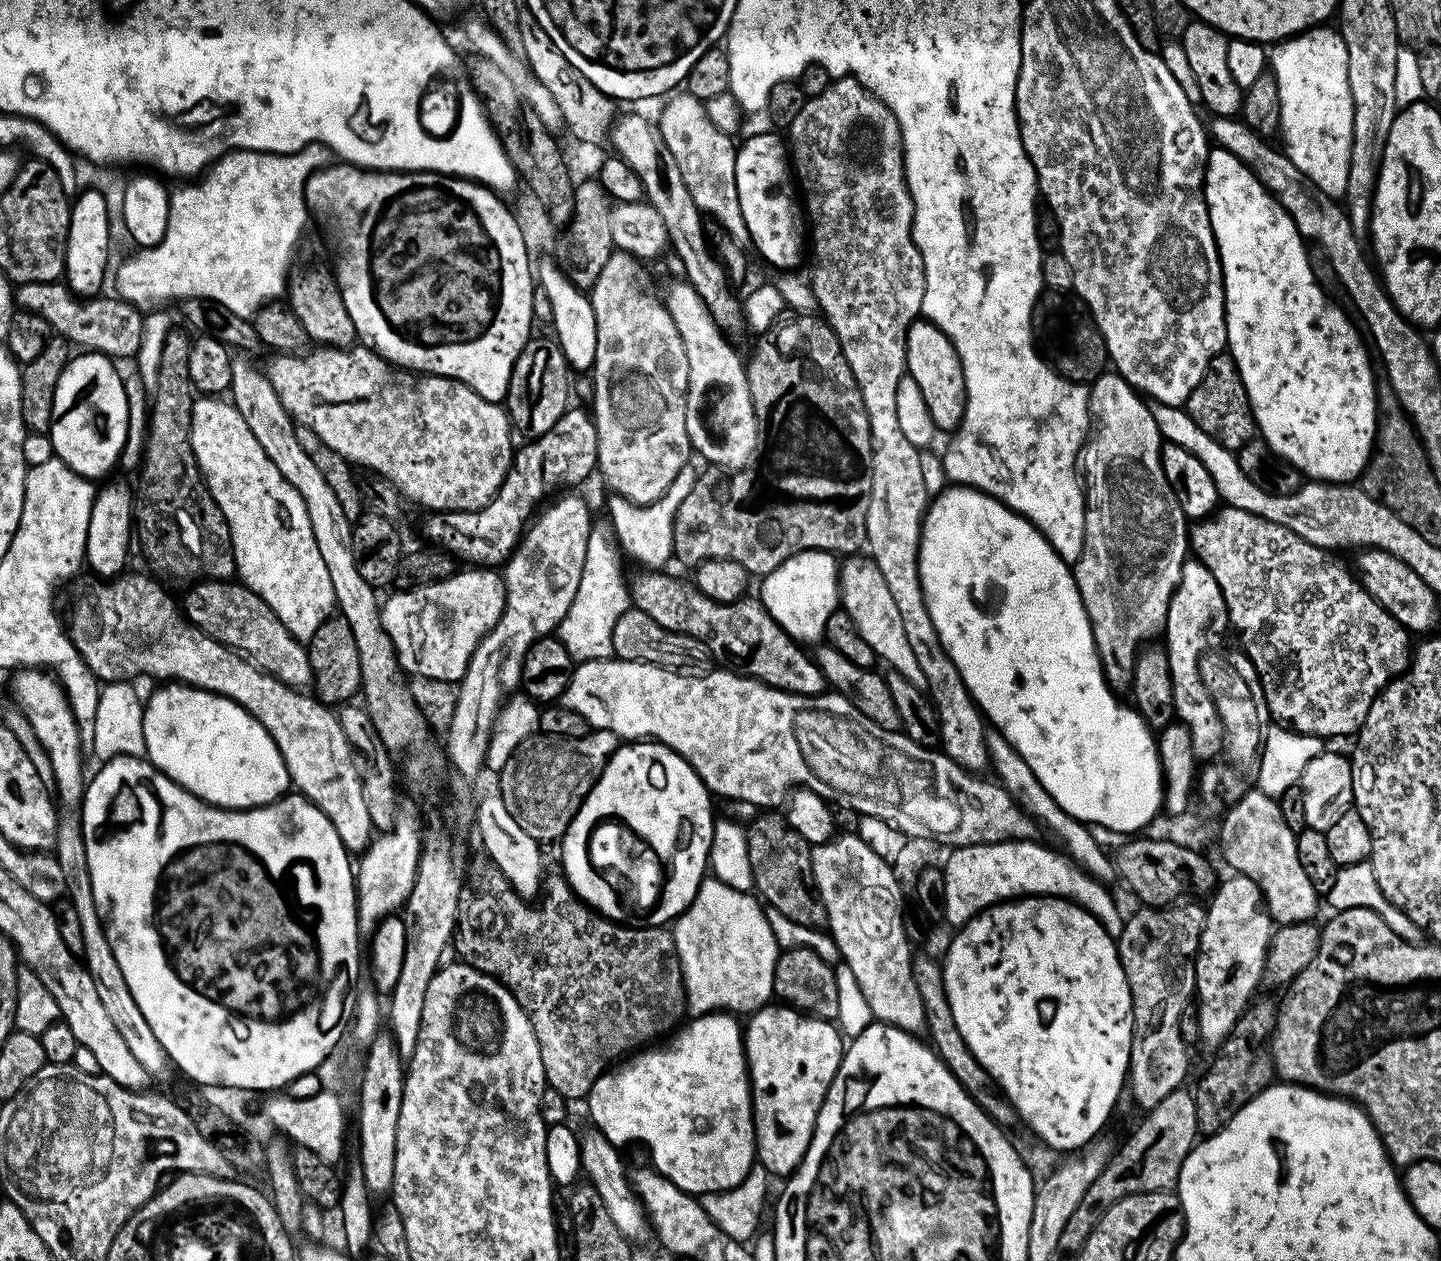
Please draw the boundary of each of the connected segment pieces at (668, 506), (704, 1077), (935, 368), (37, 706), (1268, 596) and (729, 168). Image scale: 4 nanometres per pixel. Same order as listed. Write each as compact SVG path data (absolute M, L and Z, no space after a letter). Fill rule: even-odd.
M691 463L684 464L683 468L679 470L678 474L675 475L674 485L667 489L663 498L660 500L647 505L637 505L626 501L622 496L618 494L611 495L610 498L610 512L612 514L612 520L614 522L614 528L618 536L617 541L620 543L621 549L625 550L638 561L648 564L644 566L654 566L656 562L662 561L664 558L672 554L674 548L673 542L673 526L675 524L677 508L684 501L689 499L689 492L692 483L696 480L696 470Z
M728 1014L696 1016L694 1022L700 1029L688 1040L692 1052L683 1052L680 1048L641 1051L636 1054L641 1056L633 1055L629 1064L621 1063L600 1076L586 1097L591 1123L611 1144L645 1144L652 1159L651 1167L689 1194L727 1192L747 1178L748 1171L758 1160L752 1086L742 1051L742 1028L731 1019L735 1020ZM715 1048L724 1056L712 1056Z
M917 319L908 327L906 338L907 375L914 378L918 390L925 398L926 407L933 416L935 427L942 433L955 433L964 418L964 371L960 365L960 356L948 335L927 319Z
M20 670L15 673L17 675L12 680L12 696L16 699L18 707L24 711L26 719L30 720L30 726L43 748L48 754L50 764L52 766L52 774L55 778L54 782L58 790L61 802L66 806L77 807L83 799L83 792L86 787L84 777L82 778L82 743L80 741L80 731L78 723L74 719L72 706L68 703L67 695L61 687L59 679L47 676L49 674L44 670Z
M1227 506L1221 507L1211 518L1197 524L1200 525L1197 528L1195 525L1190 532L1191 547L1200 563L1208 567L1214 574L1220 591L1224 594L1227 619L1230 621L1231 627L1233 624L1244 635L1245 646L1243 645L1243 647L1246 649L1247 655L1254 661L1257 673L1262 674L1262 680L1264 676L1265 701L1263 700L1263 703L1266 705L1267 715L1269 712L1277 725L1283 725L1287 729L1304 733L1307 736L1329 738L1328 736L1350 735L1349 737L1351 737L1353 734L1359 733L1370 706L1376 701L1376 695L1388 687L1394 673L1400 674L1405 671L1406 665L1400 661L1400 639L1406 635L1405 629L1401 628L1395 617L1361 585L1361 581L1354 575L1352 568L1351 570L1343 568L1338 561L1327 560L1321 549L1317 548L1315 544L1309 543L1308 540L1303 540L1301 536L1294 534L1289 528L1283 528L1282 525L1269 520L1263 520L1261 516L1255 516L1246 510ZM1268 648L1276 655L1276 664L1270 665L1269 668Z
M687 90L677 91L669 95L667 100L668 105L660 112L658 136L663 147L674 156L686 190L701 213L712 215L729 232L733 241L742 240L747 245L744 234L748 227L742 218L736 185L737 145L732 145L731 138L712 121L711 114L704 109L707 108L705 101L692 96Z

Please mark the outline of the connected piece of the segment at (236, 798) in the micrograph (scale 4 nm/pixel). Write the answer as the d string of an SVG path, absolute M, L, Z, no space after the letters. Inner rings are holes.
M160 686L144 708L144 732L146 756L151 764L205 804L229 810L263 808L289 791L287 768L274 738L228 696L217 696L195 686Z

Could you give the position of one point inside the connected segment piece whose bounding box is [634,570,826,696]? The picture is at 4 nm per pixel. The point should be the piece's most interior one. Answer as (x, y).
(744, 630)

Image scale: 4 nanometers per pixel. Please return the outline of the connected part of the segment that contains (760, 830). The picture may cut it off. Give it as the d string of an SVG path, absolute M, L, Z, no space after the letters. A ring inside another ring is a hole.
M762 812L746 828L747 852L759 897L771 908L786 915L791 921L809 926L827 923L827 912L819 900L811 864L811 845L800 832L787 824L787 819L778 812Z

